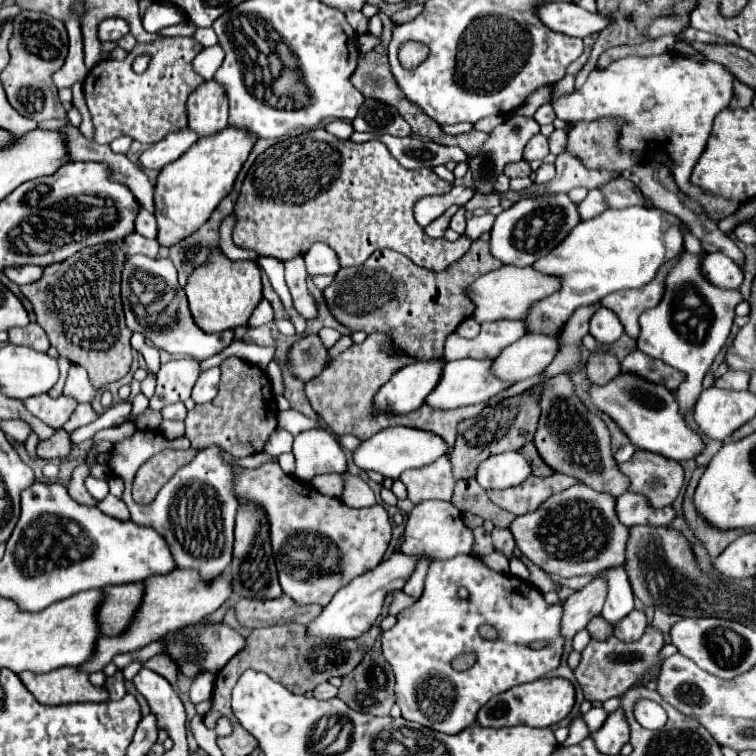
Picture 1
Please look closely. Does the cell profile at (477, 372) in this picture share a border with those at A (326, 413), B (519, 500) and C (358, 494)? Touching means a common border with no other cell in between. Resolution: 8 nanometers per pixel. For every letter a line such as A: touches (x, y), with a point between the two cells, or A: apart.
A: touches (453, 408)
B: apart
C: apart

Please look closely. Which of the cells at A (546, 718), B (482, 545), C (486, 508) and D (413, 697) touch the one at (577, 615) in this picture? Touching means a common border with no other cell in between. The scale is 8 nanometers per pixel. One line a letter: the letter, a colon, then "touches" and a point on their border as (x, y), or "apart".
A: apart
B: apart
C: apart
D: touches (561, 614)

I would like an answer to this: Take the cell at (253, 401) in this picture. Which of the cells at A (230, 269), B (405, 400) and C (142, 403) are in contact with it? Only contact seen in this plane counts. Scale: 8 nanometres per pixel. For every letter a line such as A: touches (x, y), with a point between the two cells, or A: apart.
A: apart
B: apart
C: apart

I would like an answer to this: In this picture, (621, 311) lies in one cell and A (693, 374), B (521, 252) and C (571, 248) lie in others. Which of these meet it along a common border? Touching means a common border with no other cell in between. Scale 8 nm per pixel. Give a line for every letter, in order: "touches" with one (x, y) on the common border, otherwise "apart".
A: touches (659, 302)
B: apart
C: touches (642, 285)

